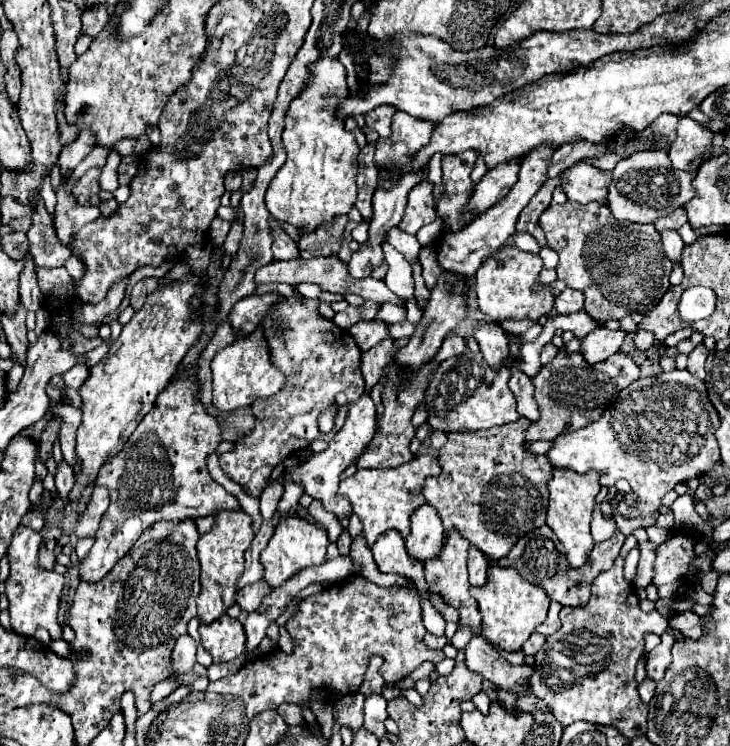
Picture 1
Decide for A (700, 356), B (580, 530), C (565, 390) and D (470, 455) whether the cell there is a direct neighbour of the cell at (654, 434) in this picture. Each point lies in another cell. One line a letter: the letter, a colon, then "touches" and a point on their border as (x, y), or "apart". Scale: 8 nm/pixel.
A: touches (694, 376)
B: touches (581, 472)
C: touches (584, 426)
D: touches (549, 460)

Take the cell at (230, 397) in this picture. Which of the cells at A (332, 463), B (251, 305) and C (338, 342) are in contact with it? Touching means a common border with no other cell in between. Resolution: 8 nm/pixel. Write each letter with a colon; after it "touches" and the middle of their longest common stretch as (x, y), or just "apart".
A: apart
B: touches (249, 333)
C: touches (273, 366)

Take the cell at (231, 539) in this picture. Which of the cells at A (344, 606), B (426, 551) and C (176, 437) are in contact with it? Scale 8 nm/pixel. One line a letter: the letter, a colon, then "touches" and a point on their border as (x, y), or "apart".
A: apart
B: apart
C: touches (228, 509)

